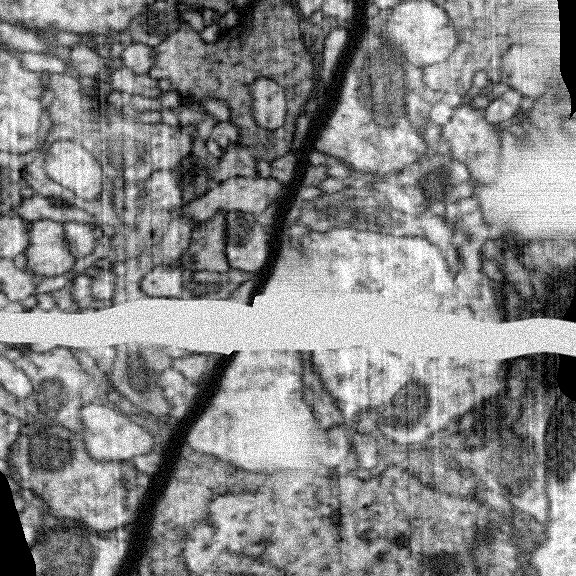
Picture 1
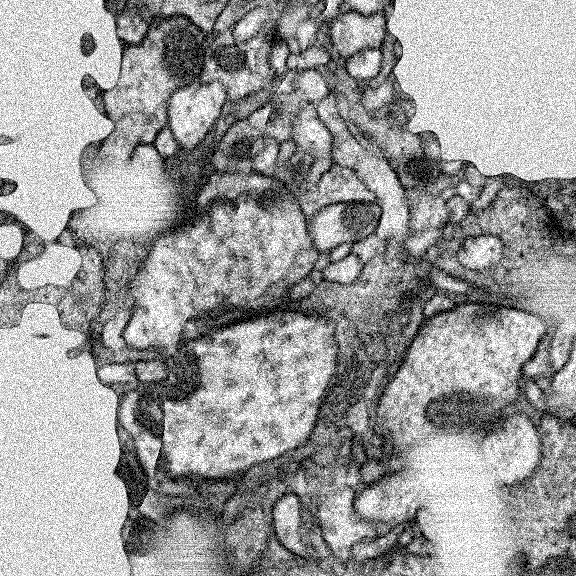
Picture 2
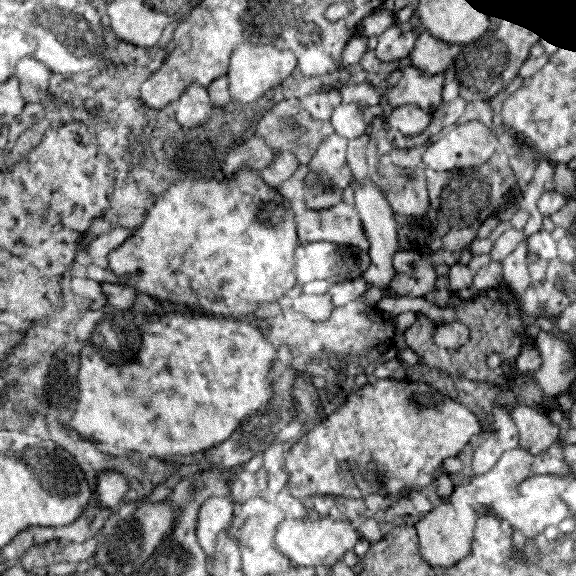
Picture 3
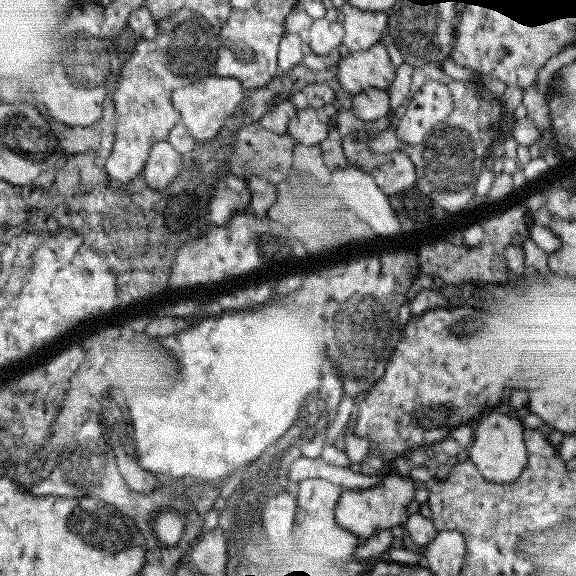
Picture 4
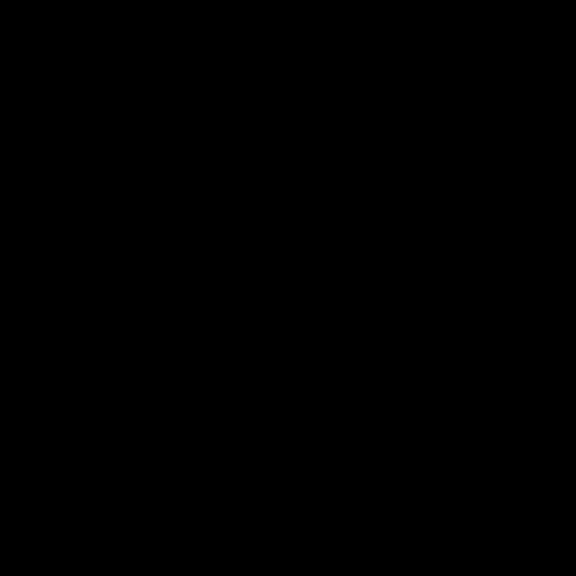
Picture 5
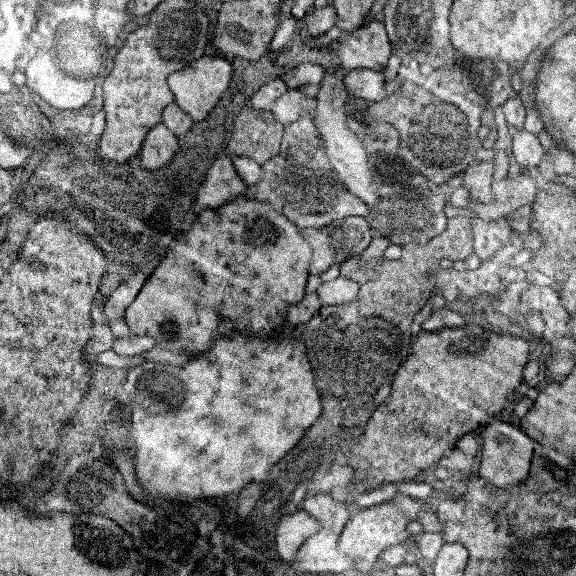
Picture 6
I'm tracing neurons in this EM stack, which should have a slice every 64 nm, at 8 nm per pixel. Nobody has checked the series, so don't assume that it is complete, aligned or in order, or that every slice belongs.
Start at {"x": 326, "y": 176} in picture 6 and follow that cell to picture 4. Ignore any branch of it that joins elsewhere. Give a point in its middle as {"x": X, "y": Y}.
{"x": 342, "y": 233}

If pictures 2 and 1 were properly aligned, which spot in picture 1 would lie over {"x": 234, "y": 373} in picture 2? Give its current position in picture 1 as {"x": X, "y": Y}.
{"x": 372, "y": 373}

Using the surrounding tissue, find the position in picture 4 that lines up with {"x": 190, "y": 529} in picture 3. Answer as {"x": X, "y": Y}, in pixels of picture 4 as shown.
{"x": 257, "y": 538}

